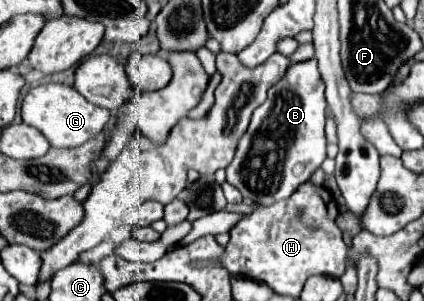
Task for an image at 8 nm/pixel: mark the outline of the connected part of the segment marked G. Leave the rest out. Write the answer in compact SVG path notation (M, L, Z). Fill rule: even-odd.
M40 84L34 86L20 106L22 122L40 130L52 148L76 148L98 136L110 120L110 110L88 102L80 92L66 84Z

